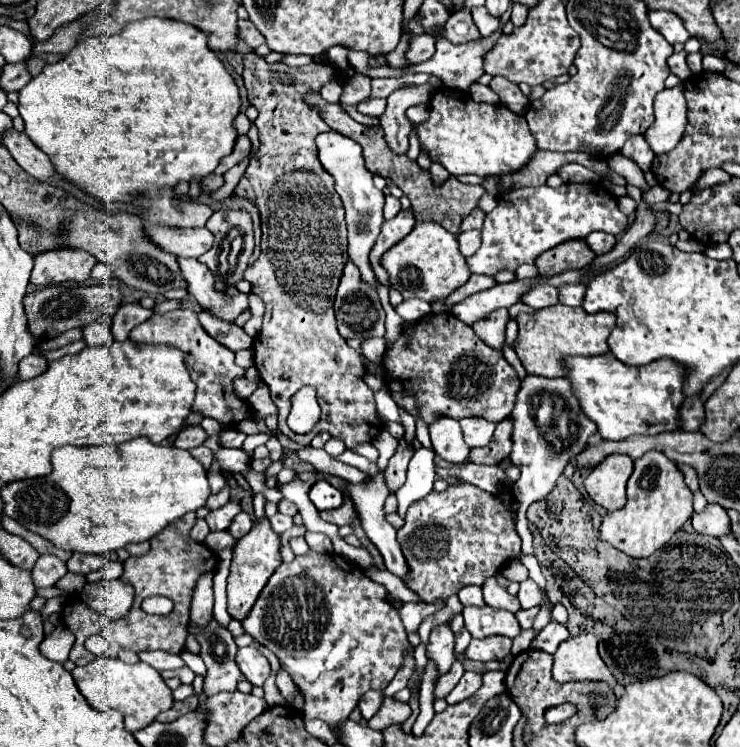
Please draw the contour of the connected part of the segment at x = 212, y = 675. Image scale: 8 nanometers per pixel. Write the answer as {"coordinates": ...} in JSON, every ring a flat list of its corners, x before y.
{"coordinates":[[211,618,203,628,189,624,187,632,195,634,197,642,201,644,201,658,207,666,205,694,213,696,219,692,233,692,237,688,241,672,235,664,237,644,231,632,225,626,215,624,215,618]]}

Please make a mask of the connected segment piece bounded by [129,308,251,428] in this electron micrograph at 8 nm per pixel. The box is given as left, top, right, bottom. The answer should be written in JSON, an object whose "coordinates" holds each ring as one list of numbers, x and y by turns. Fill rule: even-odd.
{"coordinates":[[173,310,163,316,151,316,147,322,135,326,129,334,131,342,141,346,141,344,165,344,179,348,185,354,185,366,191,374,191,380,197,384,197,394,195,394,195,404,191,404,193,412,199,412,201,416,209,416,217,420,221,426,237,428,239,422,251,418,251,408,245,400,241,400,235,390,233,390,233,380,245,376,245,368,235,364,235,354,229,348,223,348,215,338,207,336,203,326,199,324,197,312,193,310]]}

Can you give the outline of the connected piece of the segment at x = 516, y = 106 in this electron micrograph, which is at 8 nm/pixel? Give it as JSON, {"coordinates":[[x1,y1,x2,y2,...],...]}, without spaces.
{"coordinates":[[493,76,489,88,501,98,501,104,507,106,509,110,513,110,515,114,523,116,529,108,529,100,527,96,523,96,523,92,519,90,517,84,511,84,507,78,503,76]]}

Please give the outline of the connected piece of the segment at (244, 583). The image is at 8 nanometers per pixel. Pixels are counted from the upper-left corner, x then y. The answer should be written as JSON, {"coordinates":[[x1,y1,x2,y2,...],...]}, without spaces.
{"coordinates":[[259,520,253,524,251,532,247,536,243,536,241,540,237,540,235,548,233,548,233,562,231,562,231,574,229,574,229,584,227,584,227,606,233,618,243,620,247,616,247,612,253,608,259,592,263,590,263,586,267,584,267,580,271,578,271,574,277,570,277,566,281,564,281,554,279,554,281,542,279,542,279,534,275,534,269,526,269,520]]}

